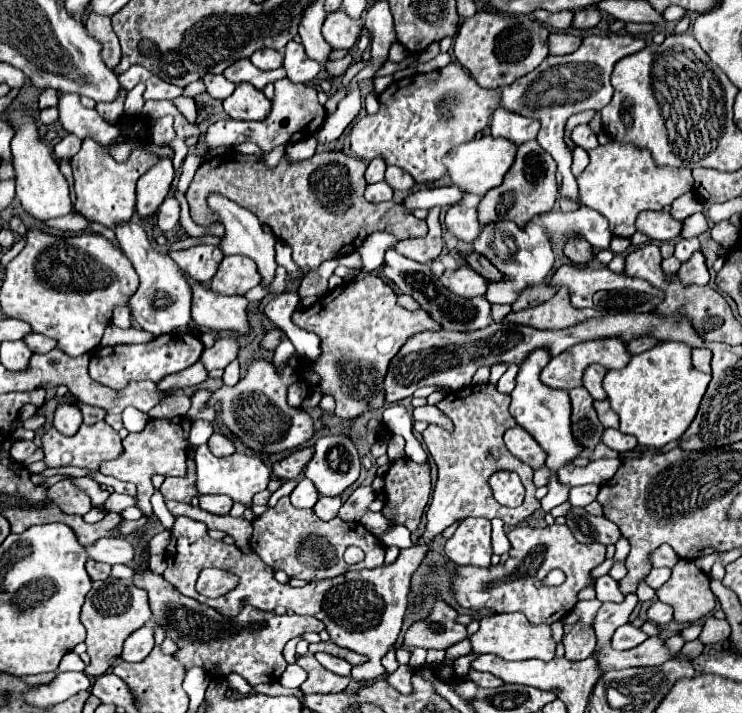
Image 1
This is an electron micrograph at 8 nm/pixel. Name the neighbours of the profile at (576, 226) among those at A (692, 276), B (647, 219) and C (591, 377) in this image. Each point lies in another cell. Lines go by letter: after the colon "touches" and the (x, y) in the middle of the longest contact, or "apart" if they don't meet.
A: apart
B: apart
C: apart

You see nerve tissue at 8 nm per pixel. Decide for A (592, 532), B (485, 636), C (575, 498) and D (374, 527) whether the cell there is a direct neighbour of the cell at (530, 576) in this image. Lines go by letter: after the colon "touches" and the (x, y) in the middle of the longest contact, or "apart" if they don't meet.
A: touches (581, 541)
B: touches (524, 615)
C: apart
D: apart

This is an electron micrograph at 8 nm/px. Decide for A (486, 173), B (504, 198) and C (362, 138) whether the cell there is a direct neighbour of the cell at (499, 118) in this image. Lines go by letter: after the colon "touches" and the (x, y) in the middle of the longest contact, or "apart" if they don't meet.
A: touches (505, 138)
B: touches (526, 141)
C: touches (491, 116)

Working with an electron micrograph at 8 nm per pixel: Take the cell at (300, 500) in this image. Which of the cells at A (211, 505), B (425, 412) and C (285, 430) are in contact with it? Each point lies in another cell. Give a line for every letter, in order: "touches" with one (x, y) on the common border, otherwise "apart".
A: apart
B: apart
C: apart

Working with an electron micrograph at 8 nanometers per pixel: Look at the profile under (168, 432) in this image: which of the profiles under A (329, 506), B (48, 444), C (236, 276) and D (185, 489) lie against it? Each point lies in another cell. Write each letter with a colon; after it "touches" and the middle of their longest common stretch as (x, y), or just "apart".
A: apart
B: touches (114, 458)
C: apart
D: touches (182, 474)

